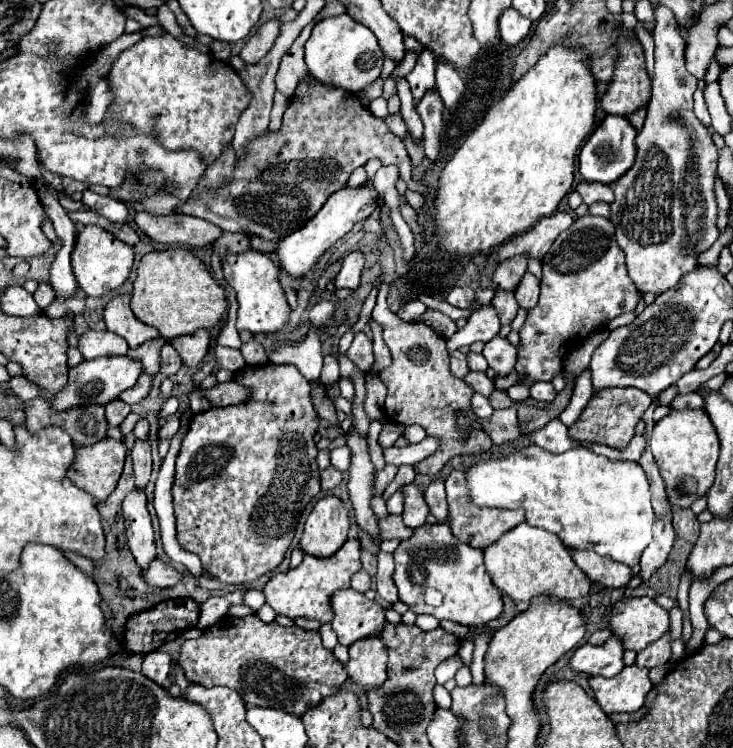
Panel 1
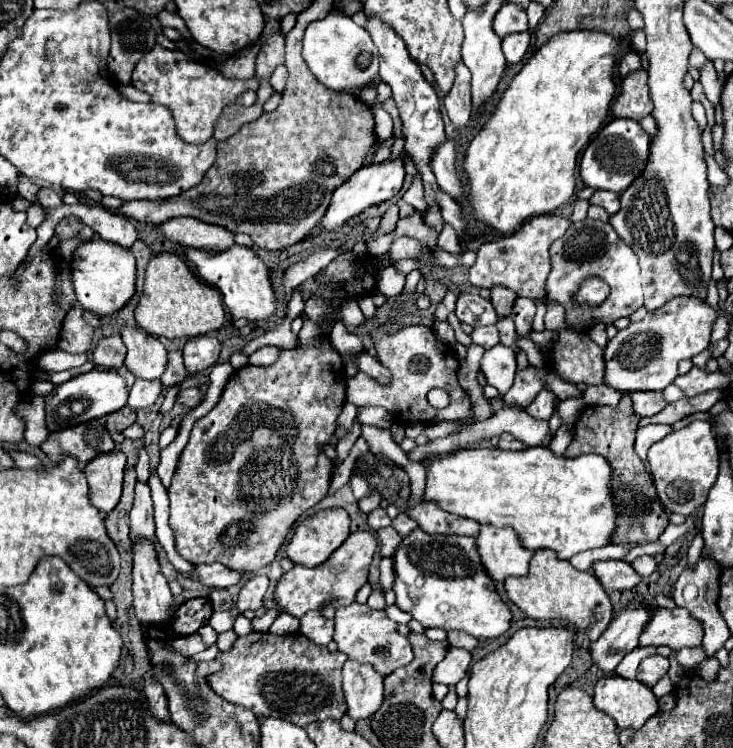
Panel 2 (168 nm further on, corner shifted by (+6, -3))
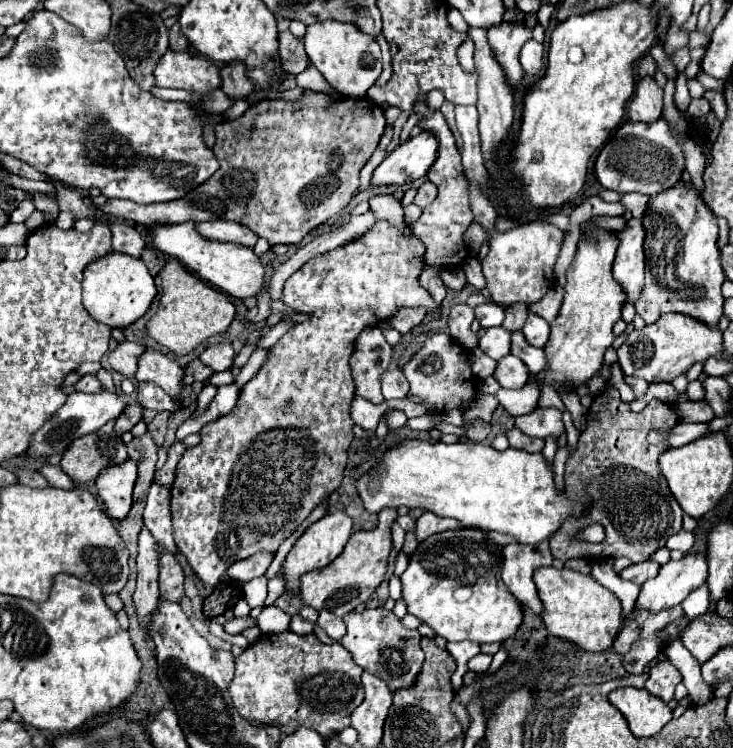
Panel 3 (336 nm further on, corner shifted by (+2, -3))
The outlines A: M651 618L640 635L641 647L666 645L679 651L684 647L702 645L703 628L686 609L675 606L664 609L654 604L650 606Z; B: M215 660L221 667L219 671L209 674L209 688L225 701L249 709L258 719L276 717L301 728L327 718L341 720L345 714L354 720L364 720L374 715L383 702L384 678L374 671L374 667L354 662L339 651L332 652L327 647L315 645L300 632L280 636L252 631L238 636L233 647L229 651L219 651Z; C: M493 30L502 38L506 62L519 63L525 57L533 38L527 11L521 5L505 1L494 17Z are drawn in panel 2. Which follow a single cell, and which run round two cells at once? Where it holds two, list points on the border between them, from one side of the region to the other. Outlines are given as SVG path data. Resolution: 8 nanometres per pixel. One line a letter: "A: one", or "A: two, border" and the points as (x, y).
A: one
B: two, border (347, 658), (341, 667), (341, 688), (347, 707), (346, 713)
C: two, border (529, 31), (512, 32), (502, 38)

